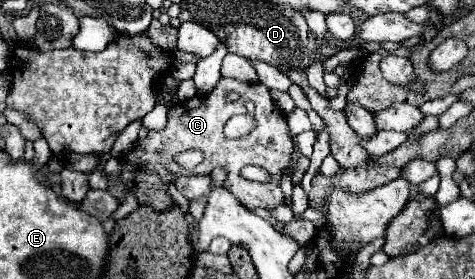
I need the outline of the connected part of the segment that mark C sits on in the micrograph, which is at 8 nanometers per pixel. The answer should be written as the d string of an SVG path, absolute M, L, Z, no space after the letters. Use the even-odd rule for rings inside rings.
M221 78L217 86L203 96L195 96L185 102L175 102L167 112L167 126L163 130L151 130L147 138L137 140L135 146L119 158L121 170L117 176L109 176L109 192L123 202L123 192L135 194L139 206L151 206L155 212L165 212L173 206L179 206L173 196L167 192L167 186L173 184L175 176L185 176L183 168L173 160L175 154L185 150L201 150L205 154L203 162L189 170L193 176L209 176L215 166L221 166L227 172L225 188L245 206L245 208L275 208L283 204L283 192L279 188L279 176L287 166L291 166L291 154L293 154L293 140L287 136L287 122L283 112L275 106L269 88L263 84L245 84L235 78ZM229 90L239 90L241 100L227 102L225 94ZM251 100L255 104L255 118L257 128L239 140L229 140L223 134L225 122L235 114L245 114L245 102ZM243 166L261 166L269 172L269 182L251 182L245 180L239 172Z

